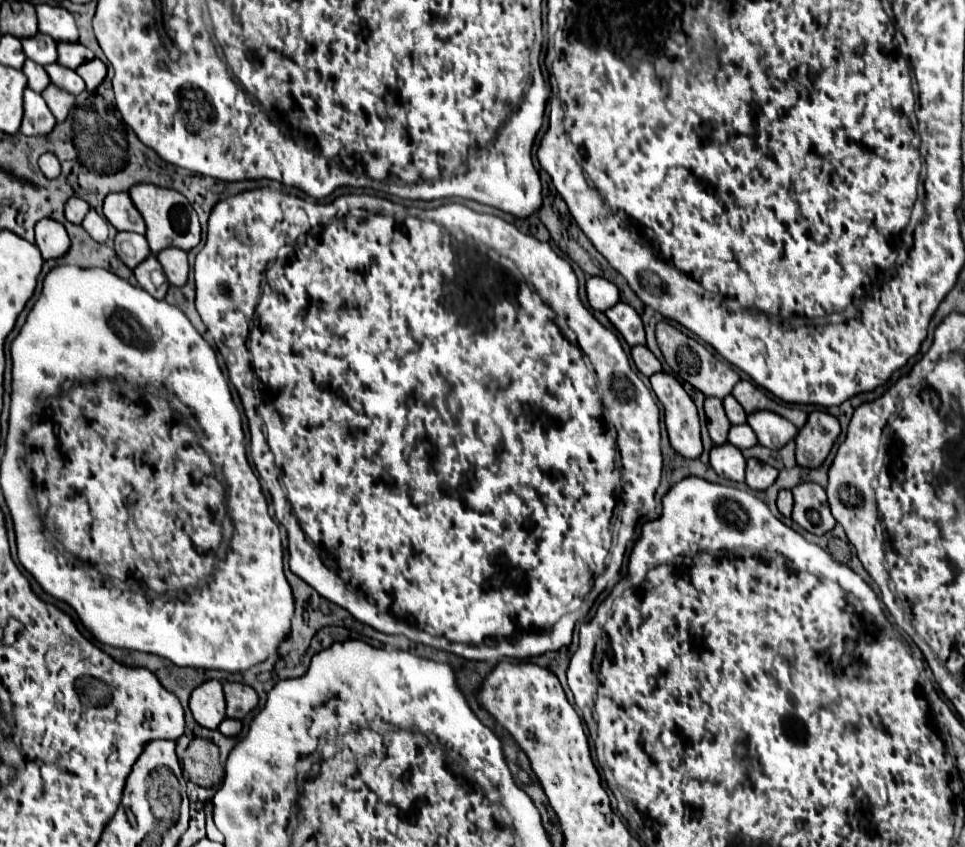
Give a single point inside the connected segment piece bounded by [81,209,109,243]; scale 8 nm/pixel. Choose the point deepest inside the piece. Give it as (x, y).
(95, 225)

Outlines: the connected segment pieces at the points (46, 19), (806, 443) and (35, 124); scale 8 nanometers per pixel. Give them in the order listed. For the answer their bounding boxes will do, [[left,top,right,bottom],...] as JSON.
[[37,5,77,41],[797,411,841,467],[21,89,55,135]]

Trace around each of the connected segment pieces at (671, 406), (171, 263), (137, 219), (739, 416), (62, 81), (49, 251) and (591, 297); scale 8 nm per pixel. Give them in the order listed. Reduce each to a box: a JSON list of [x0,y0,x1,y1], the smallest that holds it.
[[651,373,703,459],[157,247,189,287],[103,193,145,233],[723,395,747,425],[45,63,85,95],[34,219,69,259],[585,277,619,311]]

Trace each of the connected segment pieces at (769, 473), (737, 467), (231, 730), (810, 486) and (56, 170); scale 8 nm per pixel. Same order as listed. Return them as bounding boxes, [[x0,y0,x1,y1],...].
[[747,459,779,491],[711,443,745,481],[219,719,241,737],[791,483,835,535],[39,153,61,179]]

